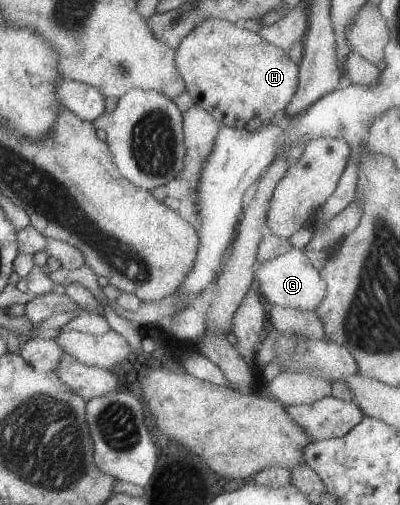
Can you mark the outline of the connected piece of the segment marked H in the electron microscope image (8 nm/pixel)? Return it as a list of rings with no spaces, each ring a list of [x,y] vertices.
[[[208,18],[193,28],[188,36],[175,49],[174,65],[179,80],[184,84],[195,106],[202,108],[212,116],[220,126],[238,128],[239,130],[256,130],[262,124],[288,105],[297,88],[298,68],[286,51],[266,42],[241,24],[230,23],[221,19]]]

